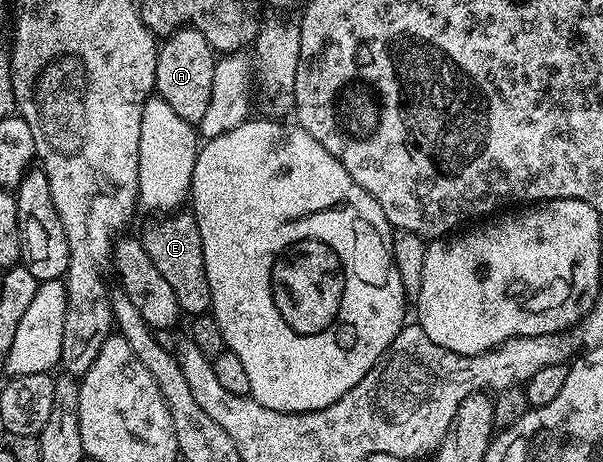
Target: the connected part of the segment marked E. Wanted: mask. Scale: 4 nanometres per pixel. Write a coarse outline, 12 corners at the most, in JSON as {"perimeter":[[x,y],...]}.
{"perimeter":[[171,212],[141,241],[184,315],[211,309],[201,228]]}

